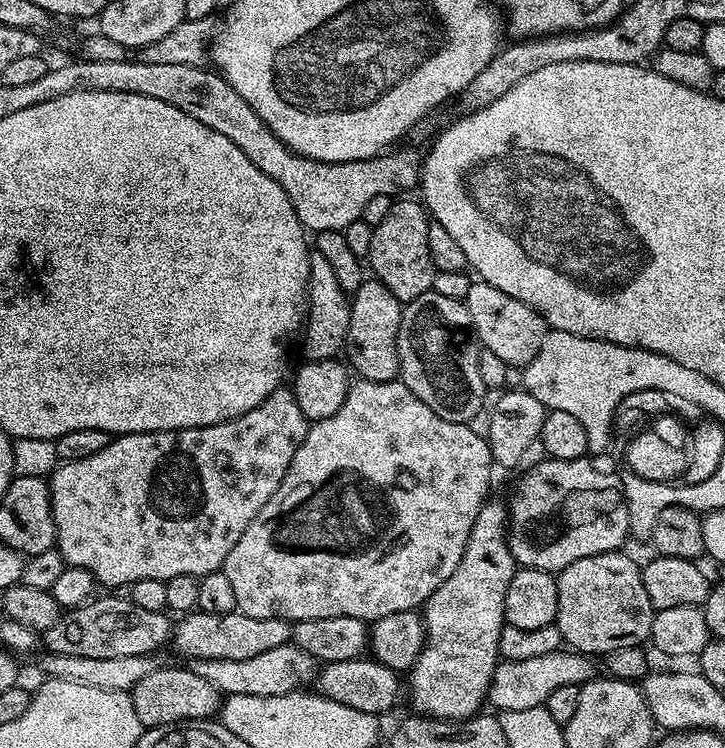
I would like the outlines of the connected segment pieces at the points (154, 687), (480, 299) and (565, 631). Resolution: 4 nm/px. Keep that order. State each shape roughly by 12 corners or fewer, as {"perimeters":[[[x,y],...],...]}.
{"perimeters":[[[162,666],[130,695],[147,729],[202,722],[222,704],[186,666]],[[498,286],[463,302],[483,351],[512,370],[534,362],[546,325]],[[617,550],[556,576],[555,626],[581,654],[643,645],[654,609]]]}

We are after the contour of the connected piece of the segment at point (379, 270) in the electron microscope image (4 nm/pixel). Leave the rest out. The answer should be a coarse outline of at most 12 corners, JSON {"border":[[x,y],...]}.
{"border":[[400,198],[366,264],[402,302],[431,292],[430,217]]}

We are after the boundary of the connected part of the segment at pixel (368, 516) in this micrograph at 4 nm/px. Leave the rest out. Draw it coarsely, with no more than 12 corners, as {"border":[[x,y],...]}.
{"border":[[399,379],[309,427],[222,571],[375,622],[458,570],[494,461]]}

